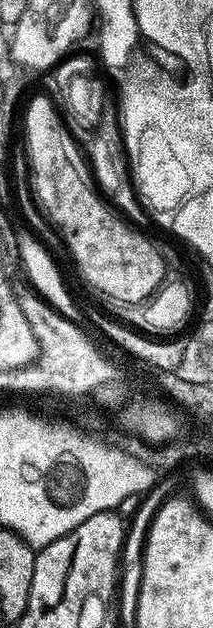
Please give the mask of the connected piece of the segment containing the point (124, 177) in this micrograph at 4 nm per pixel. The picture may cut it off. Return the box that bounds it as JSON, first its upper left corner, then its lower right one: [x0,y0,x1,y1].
[43,54,150,229]

